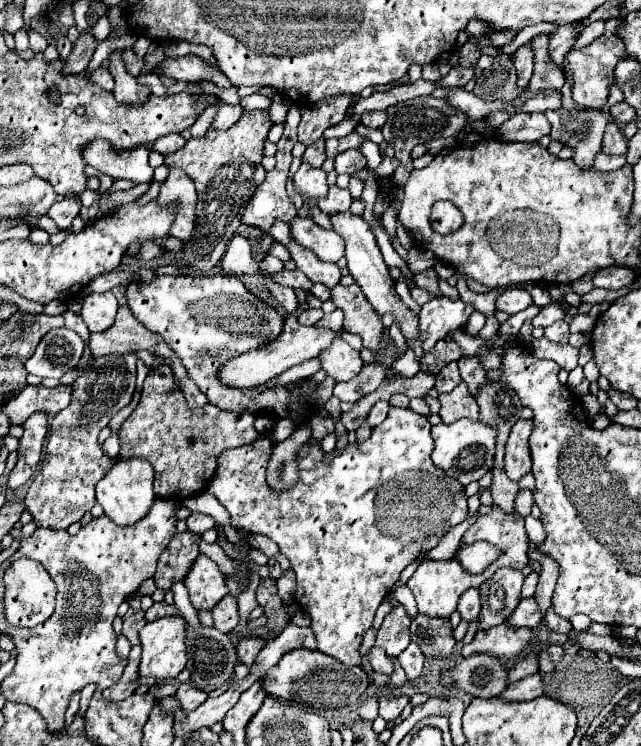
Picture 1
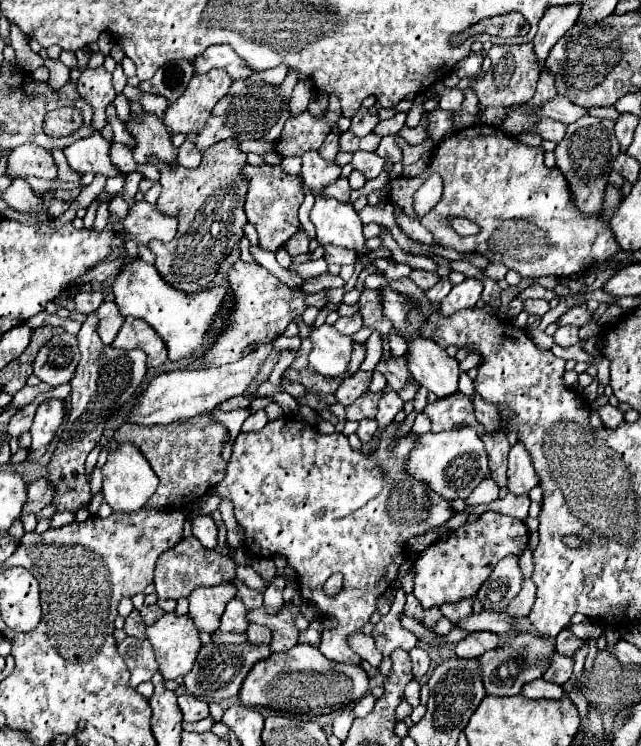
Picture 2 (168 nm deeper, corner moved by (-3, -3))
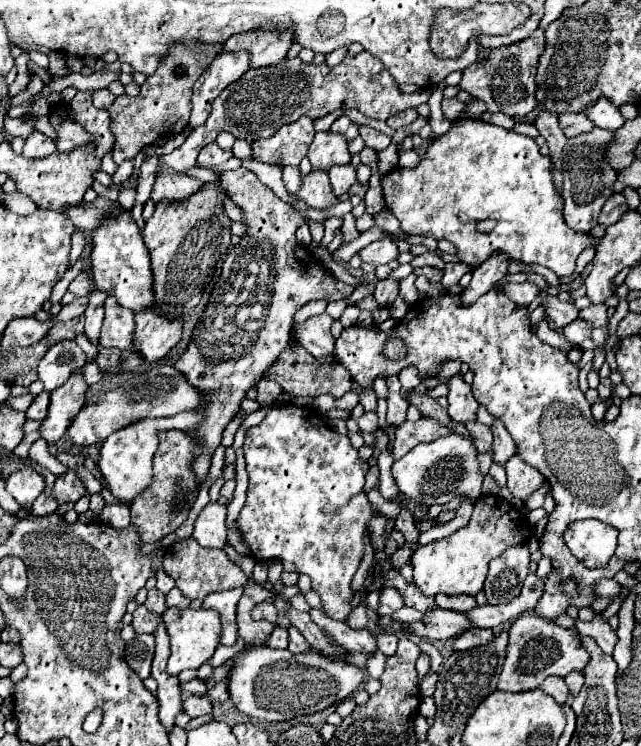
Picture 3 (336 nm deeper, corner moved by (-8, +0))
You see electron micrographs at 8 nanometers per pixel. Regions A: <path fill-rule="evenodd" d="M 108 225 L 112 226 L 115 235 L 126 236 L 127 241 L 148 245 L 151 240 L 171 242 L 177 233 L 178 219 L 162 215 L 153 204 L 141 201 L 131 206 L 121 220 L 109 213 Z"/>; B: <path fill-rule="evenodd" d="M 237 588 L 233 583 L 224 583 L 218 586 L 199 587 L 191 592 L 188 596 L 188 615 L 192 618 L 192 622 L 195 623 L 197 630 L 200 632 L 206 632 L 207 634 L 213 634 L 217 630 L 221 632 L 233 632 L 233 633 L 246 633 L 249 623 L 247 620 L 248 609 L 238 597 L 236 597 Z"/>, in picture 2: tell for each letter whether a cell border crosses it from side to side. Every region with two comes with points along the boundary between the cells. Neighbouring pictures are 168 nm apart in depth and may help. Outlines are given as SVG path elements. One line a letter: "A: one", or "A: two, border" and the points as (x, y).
A: one
B: two, border (236, 597), (233, 597), (226, 604), (219, 620), (219, 629)

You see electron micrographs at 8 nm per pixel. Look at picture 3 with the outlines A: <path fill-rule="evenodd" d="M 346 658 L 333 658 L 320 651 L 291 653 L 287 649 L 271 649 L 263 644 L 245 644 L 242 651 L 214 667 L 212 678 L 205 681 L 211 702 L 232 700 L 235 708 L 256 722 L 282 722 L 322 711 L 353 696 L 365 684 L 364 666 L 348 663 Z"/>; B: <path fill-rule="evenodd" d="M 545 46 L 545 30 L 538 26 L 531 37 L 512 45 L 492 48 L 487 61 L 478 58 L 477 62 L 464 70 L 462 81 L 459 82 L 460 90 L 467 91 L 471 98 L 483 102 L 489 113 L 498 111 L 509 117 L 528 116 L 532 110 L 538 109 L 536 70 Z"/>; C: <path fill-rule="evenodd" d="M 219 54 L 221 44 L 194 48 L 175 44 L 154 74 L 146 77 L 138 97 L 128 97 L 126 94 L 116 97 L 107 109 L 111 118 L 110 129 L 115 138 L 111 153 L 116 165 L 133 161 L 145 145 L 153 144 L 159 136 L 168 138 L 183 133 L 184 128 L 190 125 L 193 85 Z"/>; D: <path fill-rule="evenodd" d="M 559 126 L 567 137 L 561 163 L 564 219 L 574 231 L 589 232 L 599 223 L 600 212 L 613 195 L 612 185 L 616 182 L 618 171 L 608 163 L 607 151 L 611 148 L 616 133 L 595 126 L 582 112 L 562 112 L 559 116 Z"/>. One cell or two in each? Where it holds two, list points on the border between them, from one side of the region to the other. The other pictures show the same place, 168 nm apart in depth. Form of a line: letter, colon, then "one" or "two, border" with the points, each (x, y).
A: two, border (255, 646), (247, 648), (235, 660), (234, 666), (228, 674), (229, 697)
B: one
C: one
D: two, border (595, 126), (589, 131), (567, 138)

